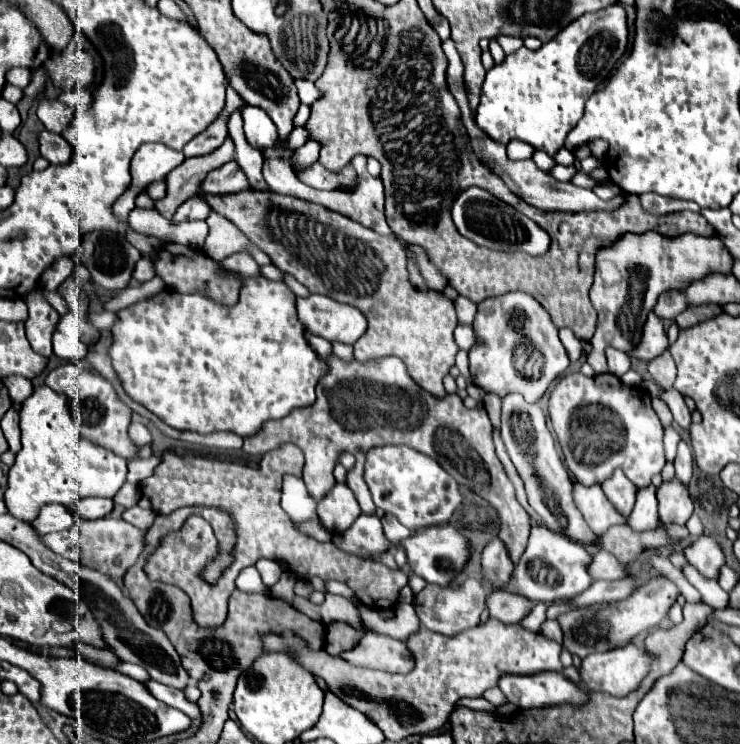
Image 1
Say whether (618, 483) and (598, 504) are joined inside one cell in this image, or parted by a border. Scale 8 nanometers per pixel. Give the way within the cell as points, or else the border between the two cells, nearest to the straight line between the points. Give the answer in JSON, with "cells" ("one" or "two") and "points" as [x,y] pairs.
{"cells":"two","points":[[601,485],[609,502],[627,520]]}

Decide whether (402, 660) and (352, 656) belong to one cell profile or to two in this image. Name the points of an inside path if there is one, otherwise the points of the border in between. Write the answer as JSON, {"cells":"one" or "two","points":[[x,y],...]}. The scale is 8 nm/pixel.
{"cells":"one","points":[[377,654]]}

